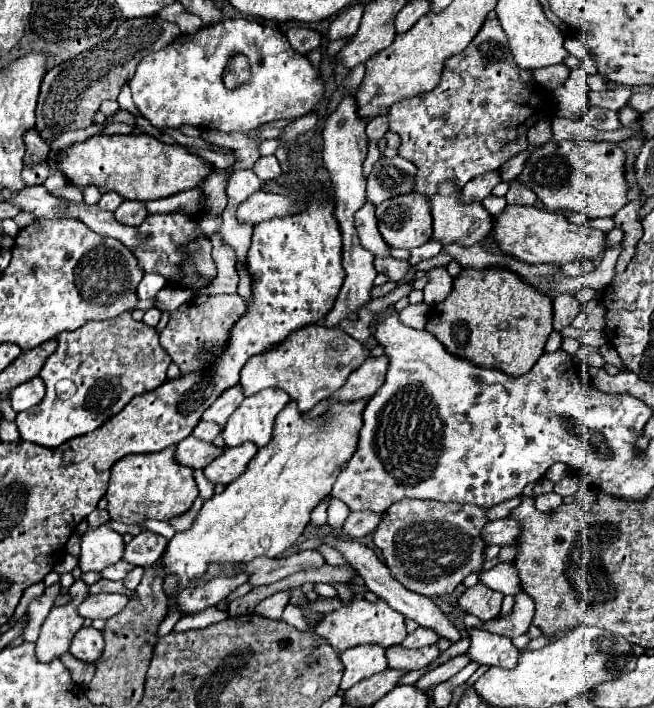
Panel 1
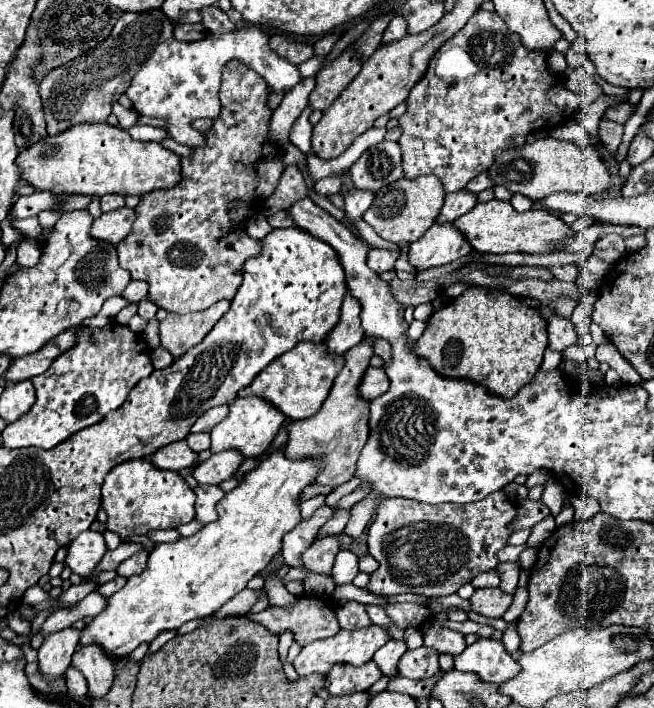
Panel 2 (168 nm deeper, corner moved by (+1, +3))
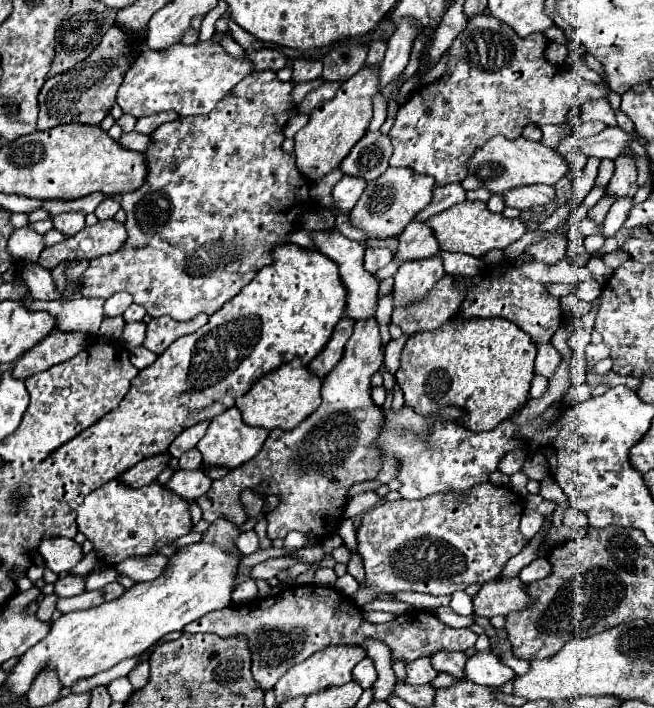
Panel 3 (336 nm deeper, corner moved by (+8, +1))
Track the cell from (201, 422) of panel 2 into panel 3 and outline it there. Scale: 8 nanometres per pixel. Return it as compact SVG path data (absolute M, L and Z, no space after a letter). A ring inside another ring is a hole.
M200 422L200 424L196 424L196 426L192 426L192 428L186 428L186 430L170 444L168 452L170 452L174 458L180 458L180 454L184 454L186 450L196 448L198 440L206 434L206 428L208 428L208 422Z

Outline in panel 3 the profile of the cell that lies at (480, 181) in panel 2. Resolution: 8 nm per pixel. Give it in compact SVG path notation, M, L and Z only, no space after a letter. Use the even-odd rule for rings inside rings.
M448 184L448 186L438 186L434 188L434 198L432 202L420 212L416 214L414 220L428 220L434 214L440 214L444 210L448 210L450 206L464 202L466 200L466 190L460 184Z

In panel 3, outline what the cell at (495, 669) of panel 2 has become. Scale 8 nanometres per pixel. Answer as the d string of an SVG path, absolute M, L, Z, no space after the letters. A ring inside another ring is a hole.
M478 652L466 662L466 678L474 684L482 686L494 686L500 688L508 680L512 680L516 674L512 668L508 668L496 654L492 652Z

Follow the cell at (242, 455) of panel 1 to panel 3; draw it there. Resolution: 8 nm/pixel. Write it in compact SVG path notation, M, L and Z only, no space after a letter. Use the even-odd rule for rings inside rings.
M176 470L174 476L164 484L164 488L168 488L170 492L174 492L176 496L184 498L184 500L196 500L202 494L208 492L212 480L204 474L204 470Z

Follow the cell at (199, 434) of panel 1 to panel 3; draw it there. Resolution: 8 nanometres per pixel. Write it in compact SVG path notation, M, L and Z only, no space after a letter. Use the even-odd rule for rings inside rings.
M194 448L194 450L188 450L186 454L182 454L182 458L178 460L180 468L182 470L196 470L196 468L202 468L202 454Z

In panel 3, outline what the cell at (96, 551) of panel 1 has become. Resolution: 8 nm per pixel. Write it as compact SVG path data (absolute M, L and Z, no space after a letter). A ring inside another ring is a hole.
M42 538L36 550L42 556L46 568L56 574L64 570L70 572L82 560L80 546L68 538Z

